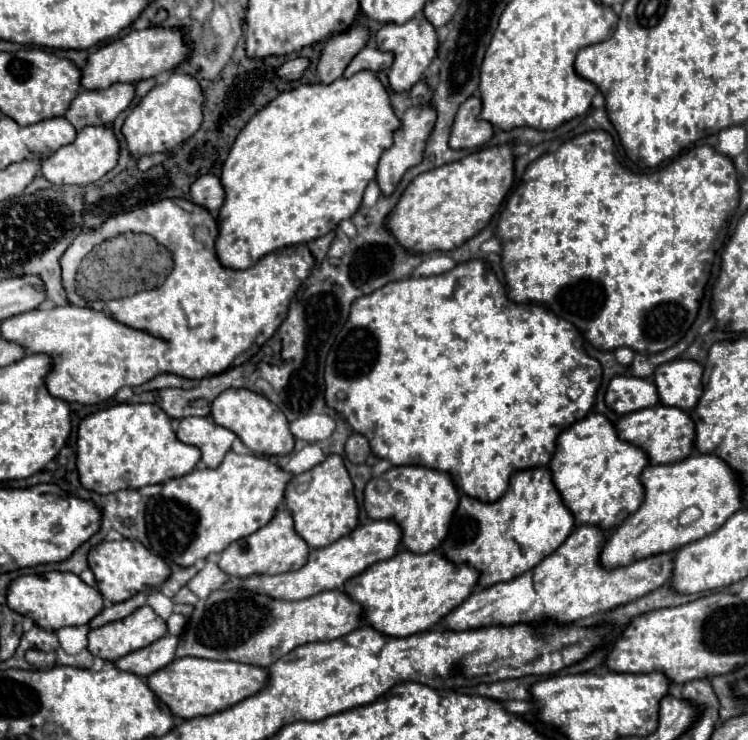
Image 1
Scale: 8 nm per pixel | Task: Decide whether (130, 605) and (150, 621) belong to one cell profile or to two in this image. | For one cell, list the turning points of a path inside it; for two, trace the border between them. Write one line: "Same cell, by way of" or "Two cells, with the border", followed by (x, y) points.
Two cells, with the border (90, 629), (98, 629), (113, 621), (125, 619), (125, 617), (128, 617), (146, 604)

